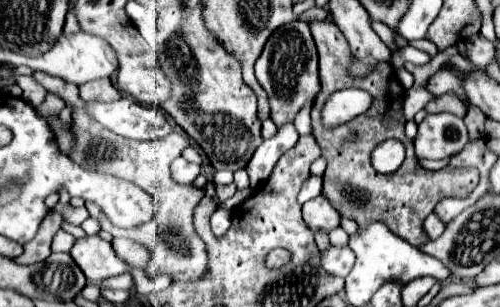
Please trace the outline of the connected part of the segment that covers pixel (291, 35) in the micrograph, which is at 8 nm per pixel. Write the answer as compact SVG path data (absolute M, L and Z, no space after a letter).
M291 21L273 31L261 57L255 63L255 77L269 95L273 121L275 123L285 123L285 119L293 121L303 103L307 99L315 99L315 95L319 93L317 49L309 31L309 23Z

